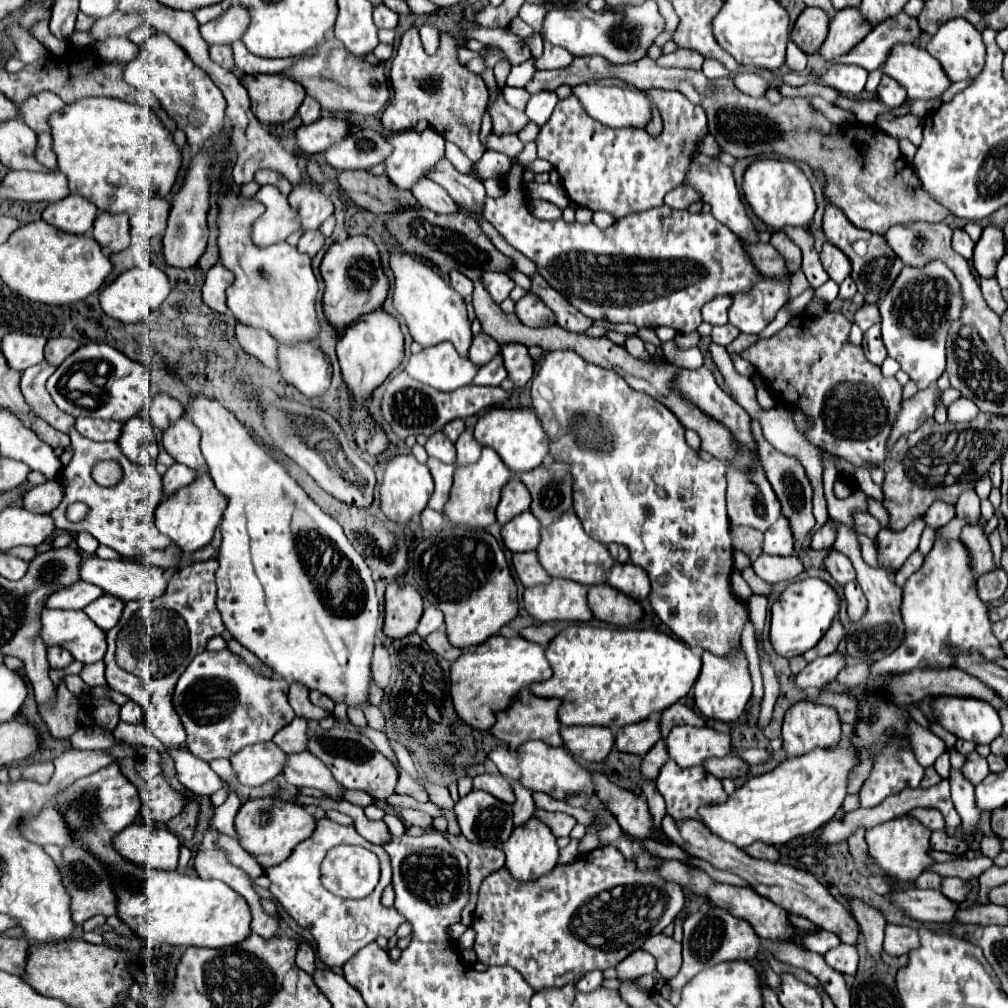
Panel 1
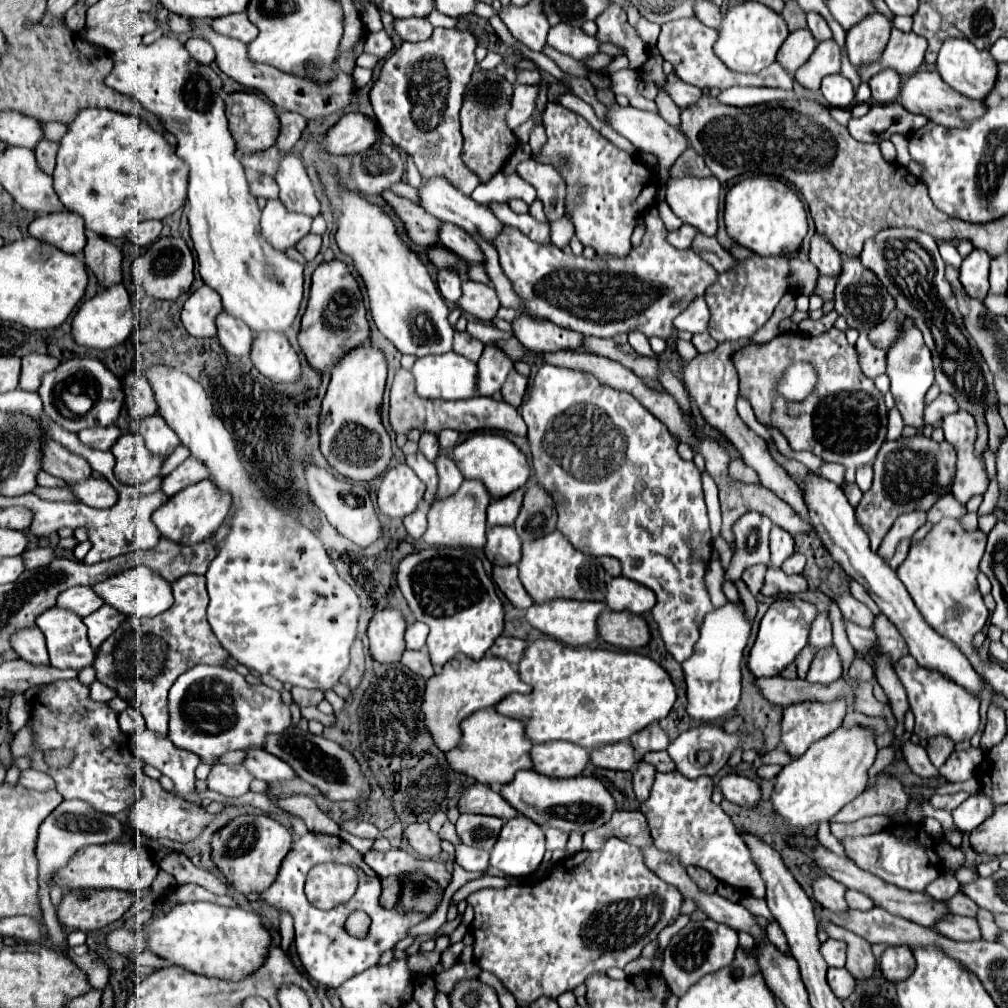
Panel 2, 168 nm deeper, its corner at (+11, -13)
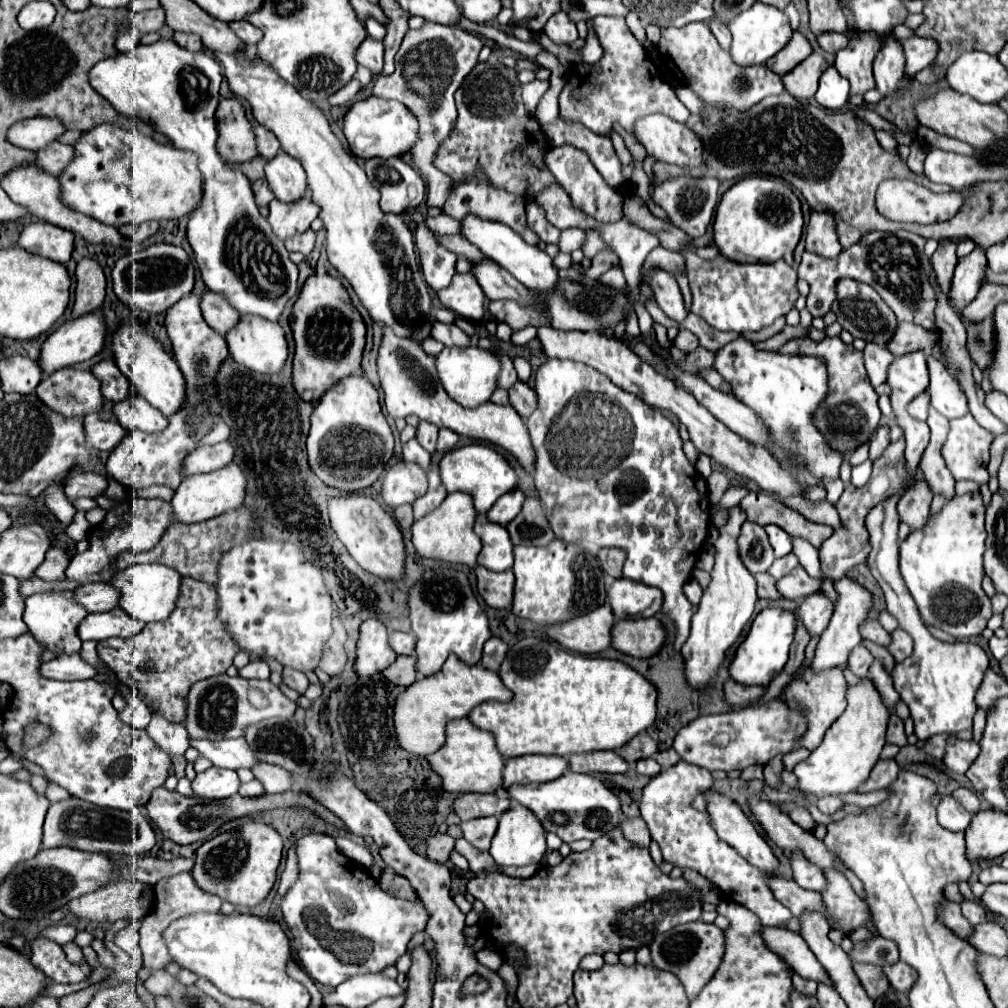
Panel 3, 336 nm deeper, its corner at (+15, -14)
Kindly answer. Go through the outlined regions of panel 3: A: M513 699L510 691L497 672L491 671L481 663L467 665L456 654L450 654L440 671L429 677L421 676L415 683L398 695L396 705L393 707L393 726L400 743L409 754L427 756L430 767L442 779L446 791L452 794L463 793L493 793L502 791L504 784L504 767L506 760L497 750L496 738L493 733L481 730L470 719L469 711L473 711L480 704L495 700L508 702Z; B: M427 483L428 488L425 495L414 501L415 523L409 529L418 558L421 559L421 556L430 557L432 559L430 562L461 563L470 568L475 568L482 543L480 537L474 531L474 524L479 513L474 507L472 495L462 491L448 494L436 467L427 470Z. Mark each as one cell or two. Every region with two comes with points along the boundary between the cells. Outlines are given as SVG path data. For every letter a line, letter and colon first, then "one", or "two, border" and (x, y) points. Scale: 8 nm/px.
A: two, border (467, 716), (450, 721), (445, 727), (444, 742), (427, 756)
B: two, border (449, 494), (438, 506), (415, 520)

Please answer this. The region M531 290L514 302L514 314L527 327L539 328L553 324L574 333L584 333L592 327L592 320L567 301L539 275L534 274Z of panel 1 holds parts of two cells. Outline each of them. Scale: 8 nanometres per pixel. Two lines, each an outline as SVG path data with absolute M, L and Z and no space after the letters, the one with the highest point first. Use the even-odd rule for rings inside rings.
M534 274L532 281L531 294L537 295L542 299L543 304L547 305L554 313L556 325L574 333L584 333L587 328L592 327L592 320L585 317L581 312L567 301L562 293L558 293L539 275Z
M530 292L514 302L514 314L527 327L539 328L556 324L555 315L551 309L543 304L541 298Z

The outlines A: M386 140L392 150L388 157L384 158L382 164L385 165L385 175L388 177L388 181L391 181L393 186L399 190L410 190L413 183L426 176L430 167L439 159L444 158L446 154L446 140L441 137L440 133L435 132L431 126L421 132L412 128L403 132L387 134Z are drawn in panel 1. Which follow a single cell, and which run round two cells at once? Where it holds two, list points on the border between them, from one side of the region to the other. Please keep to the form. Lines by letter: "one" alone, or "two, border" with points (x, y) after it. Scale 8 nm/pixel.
A: one

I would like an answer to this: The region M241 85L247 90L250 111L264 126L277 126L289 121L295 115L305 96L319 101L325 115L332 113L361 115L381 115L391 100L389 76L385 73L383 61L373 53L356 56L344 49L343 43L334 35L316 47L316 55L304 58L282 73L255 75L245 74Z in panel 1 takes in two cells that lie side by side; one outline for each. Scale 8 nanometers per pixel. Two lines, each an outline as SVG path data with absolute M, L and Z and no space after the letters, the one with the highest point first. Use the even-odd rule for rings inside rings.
M334 35L316 47L316 55L304 58L290 66L282 74L291 77L305 89L305 94L319 101L325 115L332 113L361 115L381 115L391 100L389 76L385 73L383 61L373 53L356 56L344 49L343 43Z
M282 73L245 74L240 81L249 94L250 111L268 127L289 121L306 96L298 81Z

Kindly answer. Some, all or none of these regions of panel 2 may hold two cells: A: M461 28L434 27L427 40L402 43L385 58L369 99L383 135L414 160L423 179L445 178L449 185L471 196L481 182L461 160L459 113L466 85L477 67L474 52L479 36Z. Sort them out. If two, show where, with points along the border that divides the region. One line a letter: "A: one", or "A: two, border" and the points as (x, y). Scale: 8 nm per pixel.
A: one

